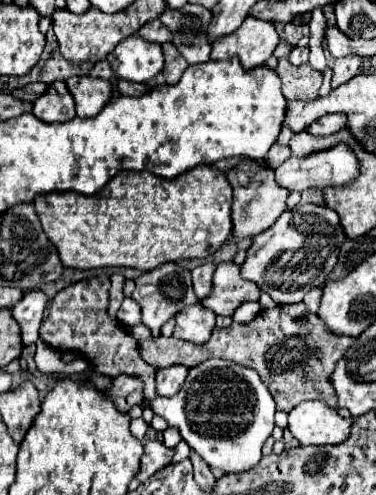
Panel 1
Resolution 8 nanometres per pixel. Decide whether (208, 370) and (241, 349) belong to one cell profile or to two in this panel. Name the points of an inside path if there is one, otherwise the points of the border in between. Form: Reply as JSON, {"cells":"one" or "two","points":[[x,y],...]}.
{"cells":"two","points":[[189,369],[212,358],[226,359],[245,367],[250,367],[259,374],[261,381],[271,392],[277,411]]}

